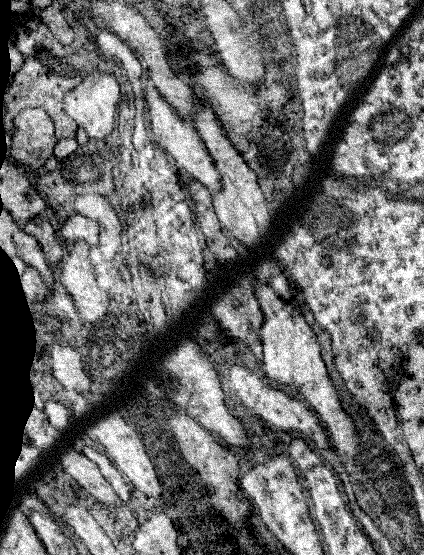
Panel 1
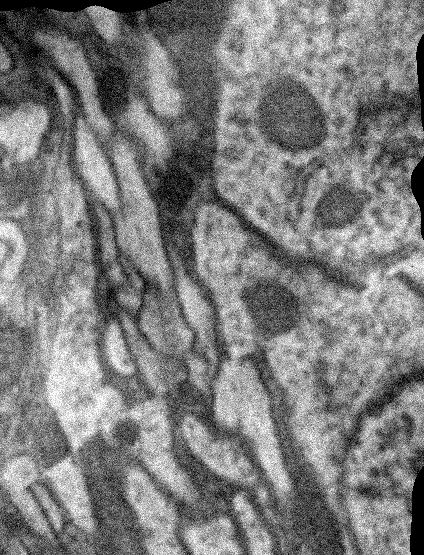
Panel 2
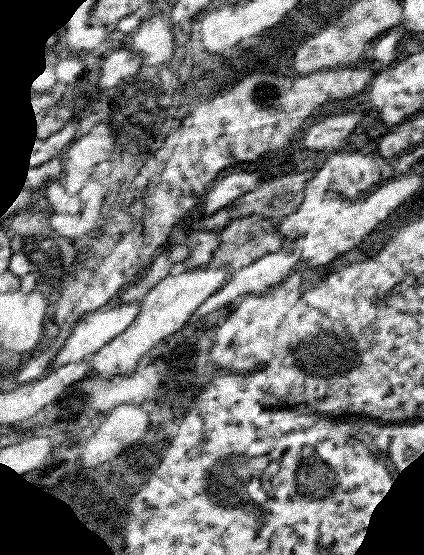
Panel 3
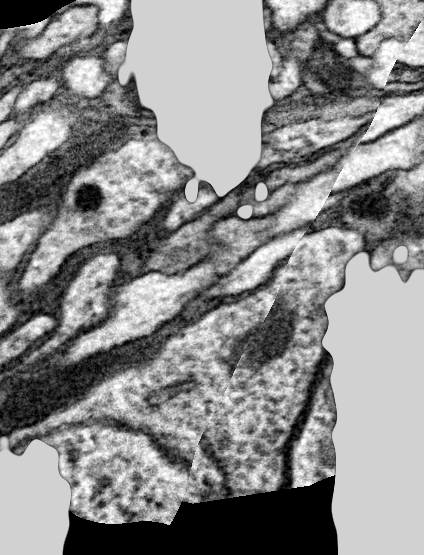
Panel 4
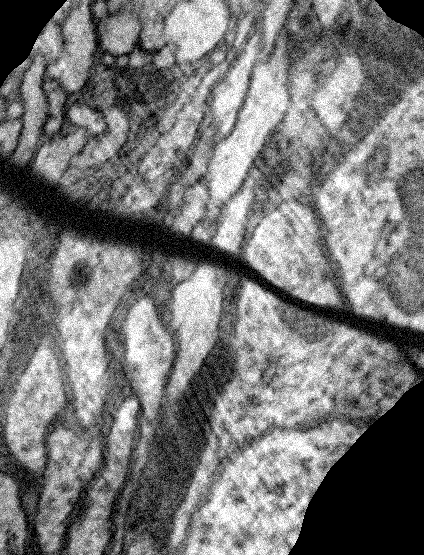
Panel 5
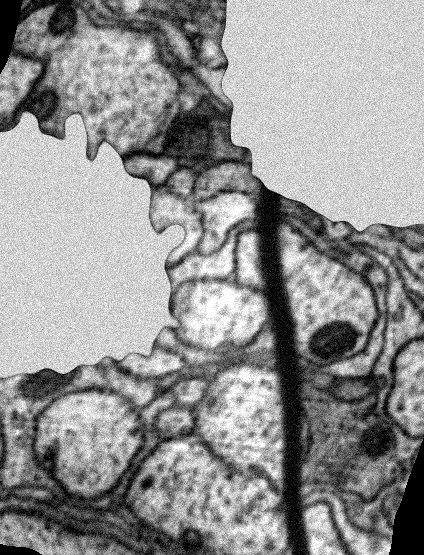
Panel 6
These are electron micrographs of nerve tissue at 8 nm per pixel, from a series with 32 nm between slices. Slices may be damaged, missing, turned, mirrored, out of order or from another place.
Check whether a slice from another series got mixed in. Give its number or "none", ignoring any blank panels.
6

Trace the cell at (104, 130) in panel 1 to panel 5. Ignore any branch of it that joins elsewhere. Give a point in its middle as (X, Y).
(199, 25)

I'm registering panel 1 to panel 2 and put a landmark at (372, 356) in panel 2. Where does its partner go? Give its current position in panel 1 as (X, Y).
(414, 286)

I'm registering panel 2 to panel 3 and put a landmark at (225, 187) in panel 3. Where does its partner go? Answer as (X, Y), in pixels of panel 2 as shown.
(115, 351)

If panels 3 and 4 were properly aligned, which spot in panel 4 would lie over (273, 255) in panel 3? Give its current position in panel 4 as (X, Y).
(229, 272)

